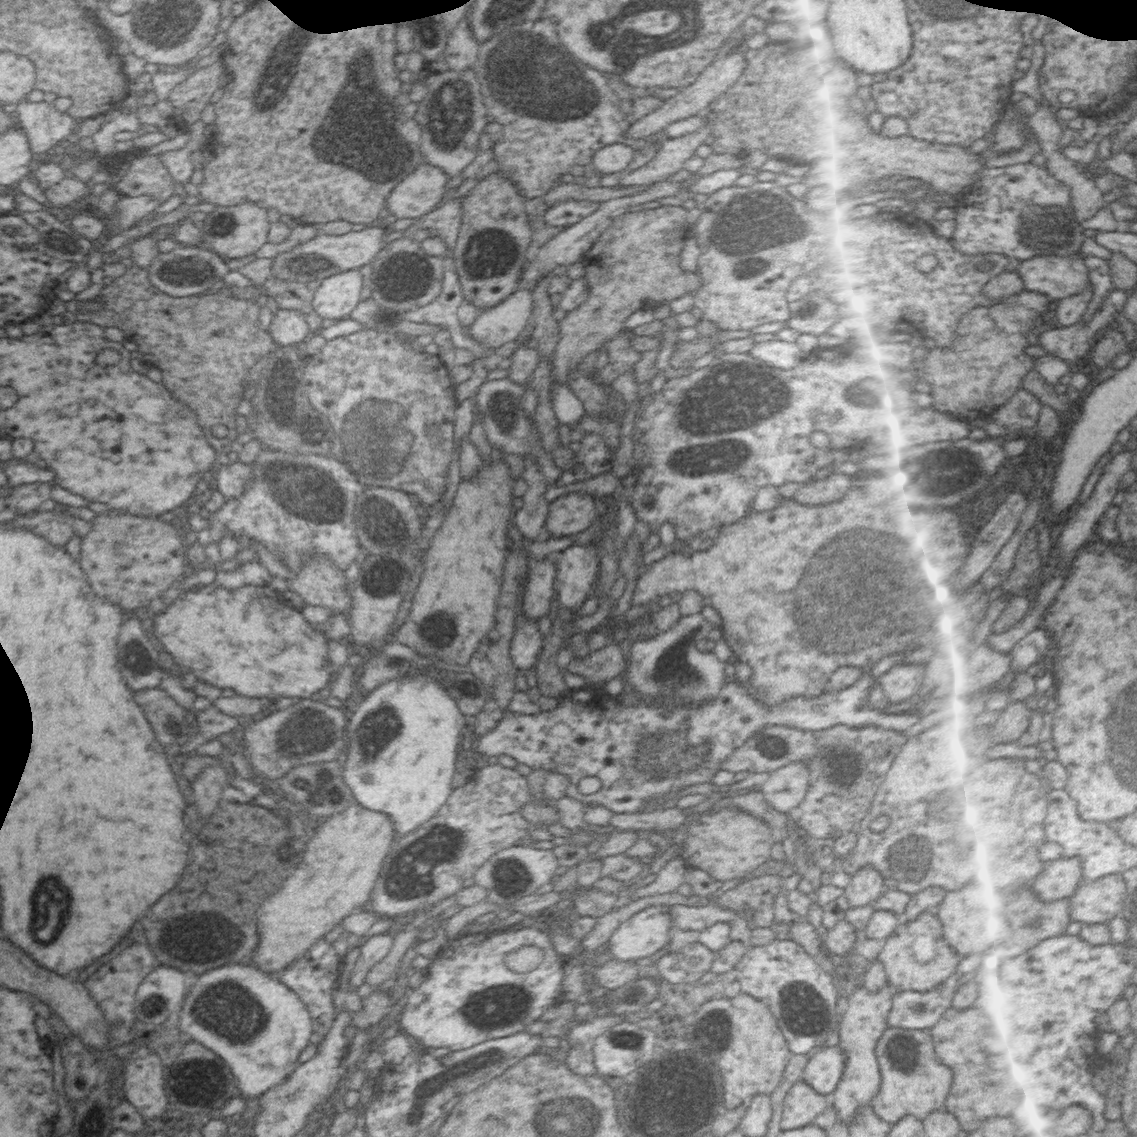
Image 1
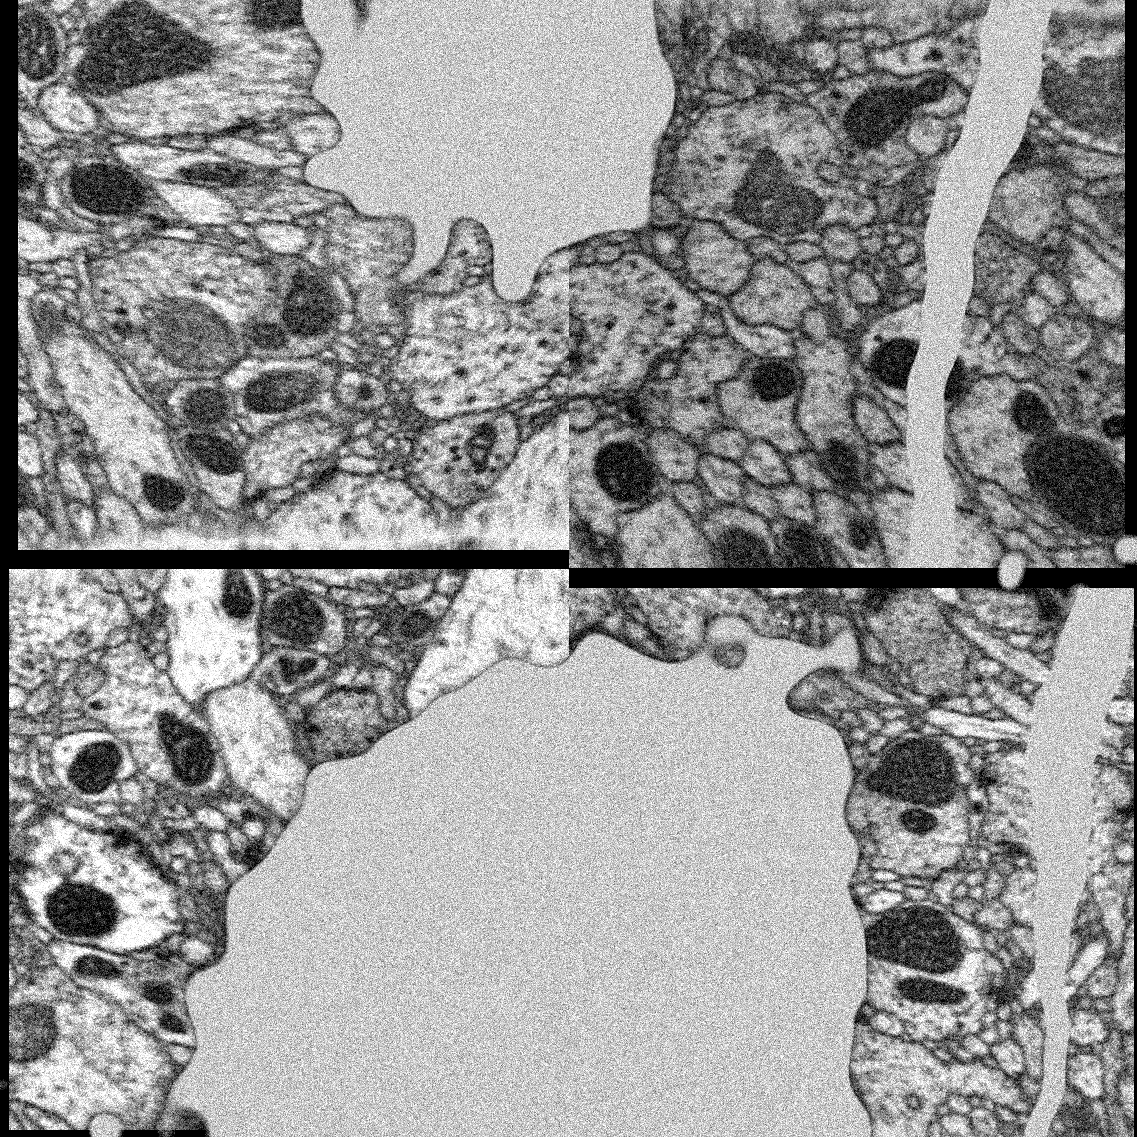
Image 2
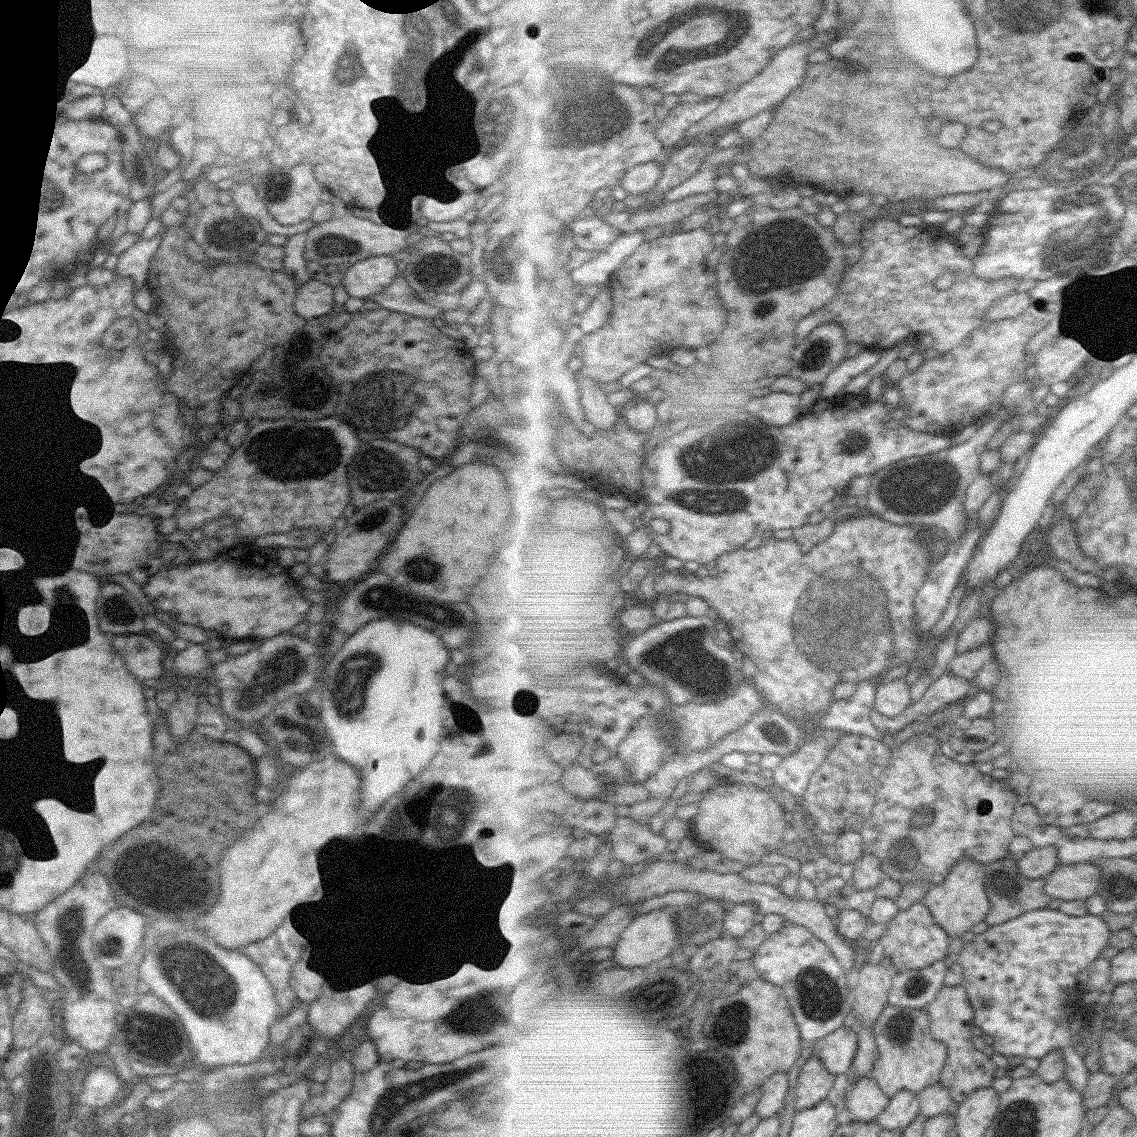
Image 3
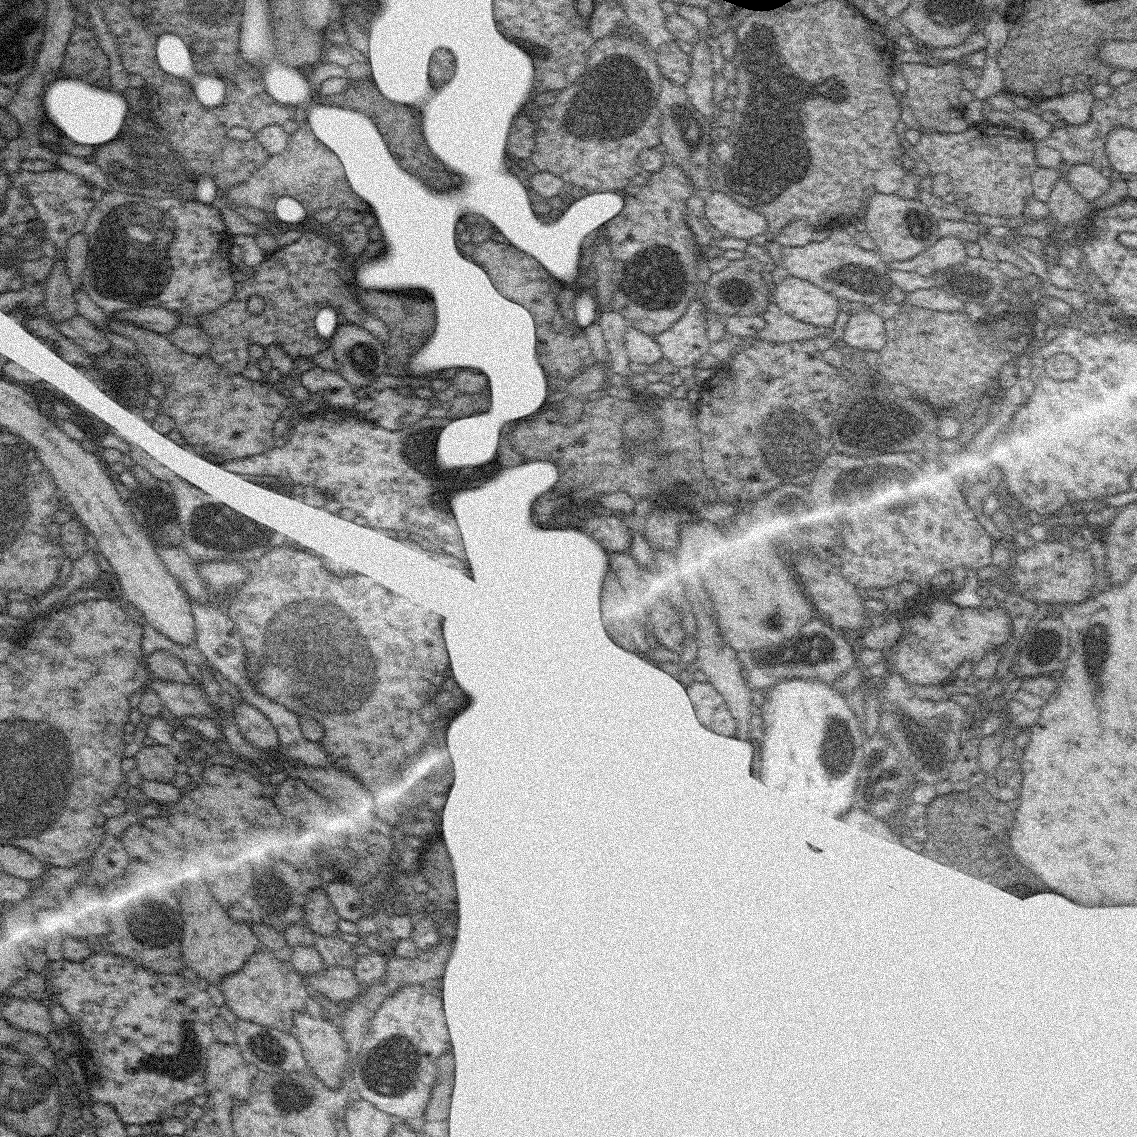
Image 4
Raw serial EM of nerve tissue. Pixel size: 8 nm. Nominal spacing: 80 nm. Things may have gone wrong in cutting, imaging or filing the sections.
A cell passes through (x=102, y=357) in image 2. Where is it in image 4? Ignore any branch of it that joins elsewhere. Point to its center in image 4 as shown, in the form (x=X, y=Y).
(x=758, y=604)

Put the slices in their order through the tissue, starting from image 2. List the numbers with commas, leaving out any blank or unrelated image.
2, 1, 3, 4

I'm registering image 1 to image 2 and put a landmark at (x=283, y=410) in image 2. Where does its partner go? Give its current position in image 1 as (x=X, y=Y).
(x=313, y=518)

